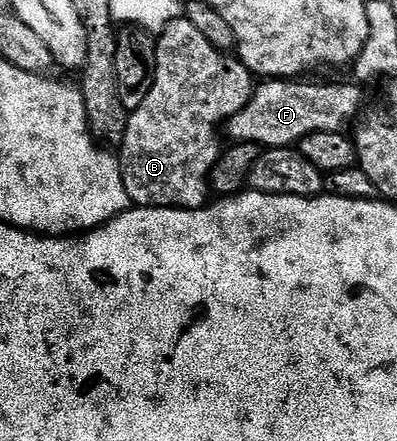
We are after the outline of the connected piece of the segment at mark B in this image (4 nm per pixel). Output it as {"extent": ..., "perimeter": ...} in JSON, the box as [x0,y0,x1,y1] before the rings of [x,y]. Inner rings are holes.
{"extent":[119,17,255,209],"perimeter":[[[183,17],[176,19],[173,23],[168,23],[165,26],[165,30],[156,36],[155,42],[157,44],[157,52],[155,53],[155,77],[151,85],[151,93],[147,93],[147,98],[143,100],[143,105],[139,105],[139,109],[129,112],[127,133],[123,137],[119,148],[123,185],[129,194],[130,204],[138,207],[179,207],[182,209],[204,207],[211,195],[209,175],[213,172],[217,158],[221,156],[223,150],[223,142],[221,143],[220,137],[217,136],[217,130],[220,127],[222,130],[228,124],[229,119],[235,117],[235,113],[239,113],[239,109],[243,109],[243,105],[247,105],[247,101],[251,101],[255,90],[255,76],[252,71],[248,71],[241,64],[241,60],[237,58],[236,54],[215,49],[215,45],[211,45],[211,41],[207,41],[207,37],[203,37],[203,33],[199,33],[199,29],[195,29],[195,25],[191,25],[191,21],[187,21]]]}

